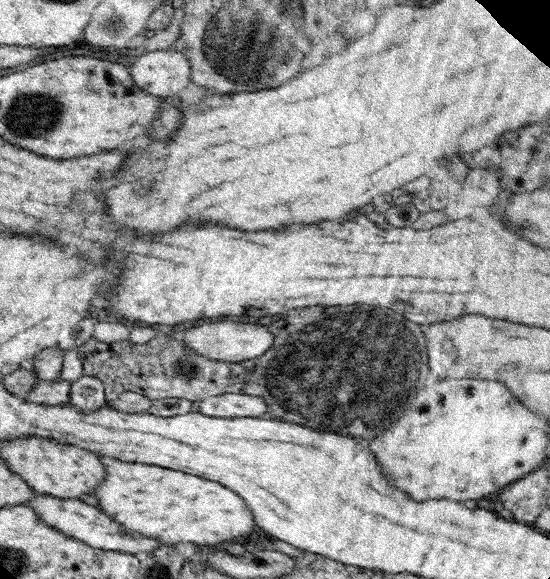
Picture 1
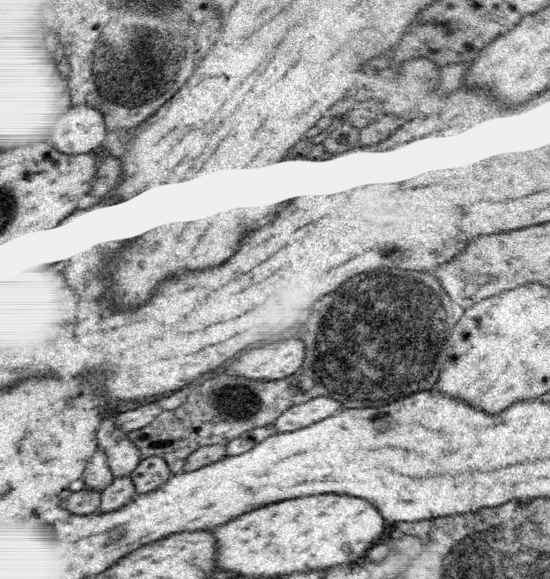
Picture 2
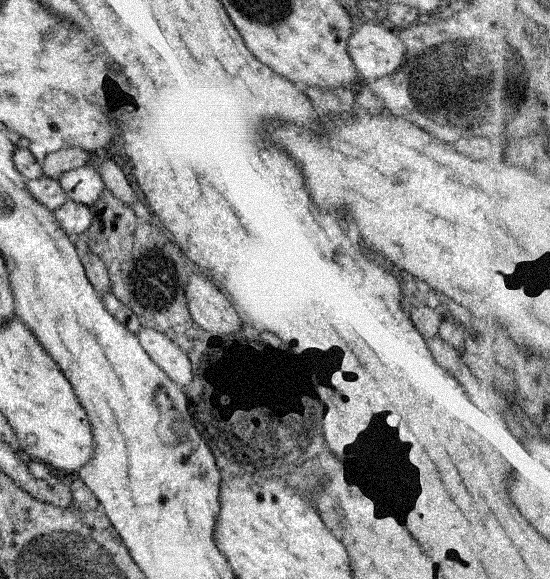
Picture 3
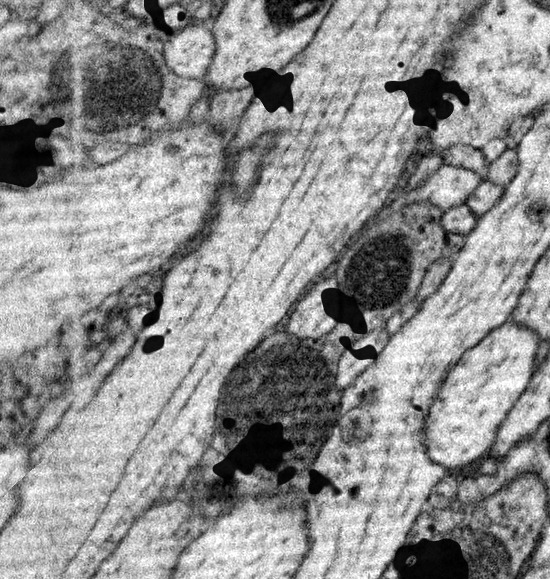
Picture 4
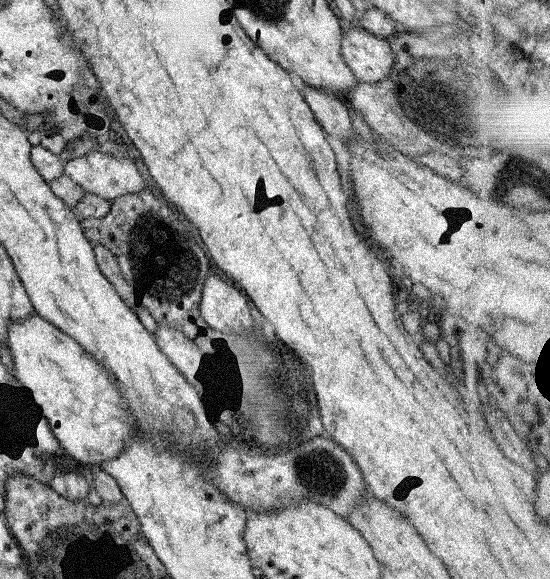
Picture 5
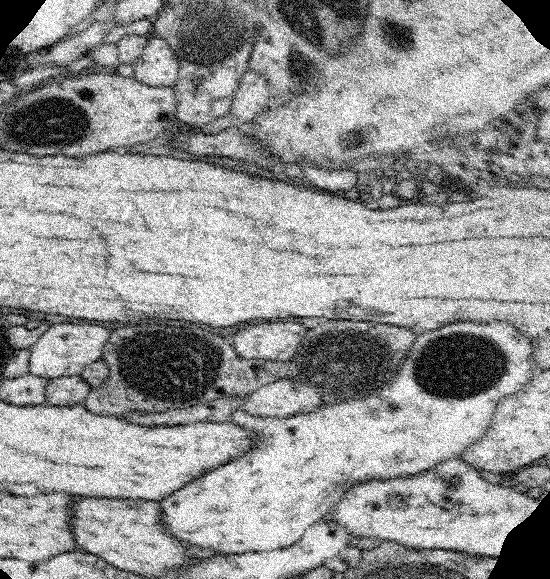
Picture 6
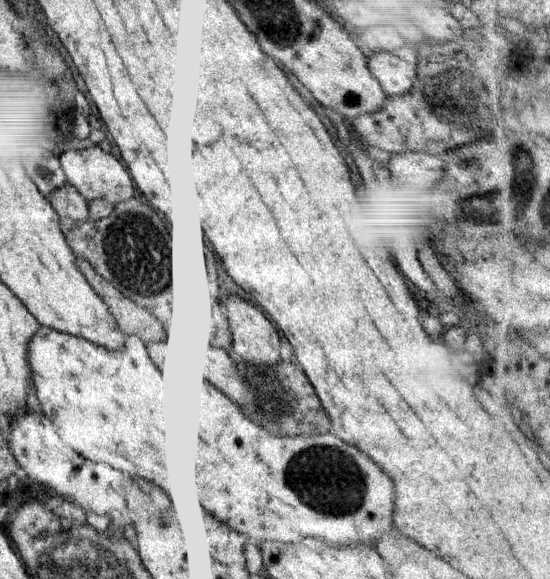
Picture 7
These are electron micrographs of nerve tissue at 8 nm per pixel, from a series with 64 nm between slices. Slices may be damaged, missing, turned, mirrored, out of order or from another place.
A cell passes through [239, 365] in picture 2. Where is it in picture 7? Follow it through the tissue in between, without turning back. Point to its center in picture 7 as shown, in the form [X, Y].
[255, 340]

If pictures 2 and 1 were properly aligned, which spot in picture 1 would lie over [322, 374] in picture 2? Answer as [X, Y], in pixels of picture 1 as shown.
[272, 375]

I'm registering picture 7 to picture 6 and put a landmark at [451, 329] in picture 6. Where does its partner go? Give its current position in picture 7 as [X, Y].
[352, 454]

